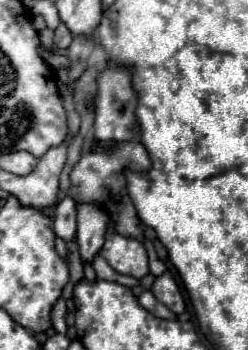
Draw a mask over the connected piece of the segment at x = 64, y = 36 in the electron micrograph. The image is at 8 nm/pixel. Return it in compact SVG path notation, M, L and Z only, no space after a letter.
M61 22L61 24L57 26L57 30L55 30L55 44L57 44L57 48L67 48L67 46L71 44L71 40L73 40L73 34L71 34L69 28Z

